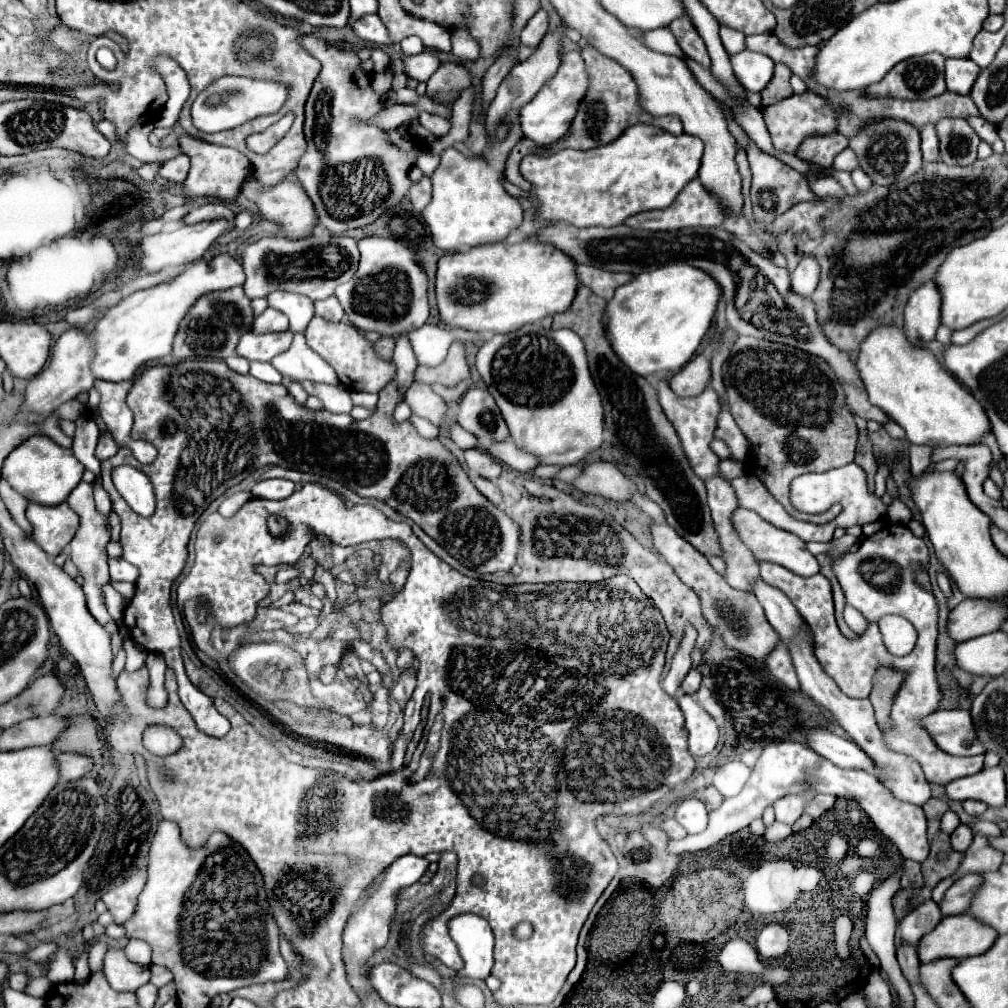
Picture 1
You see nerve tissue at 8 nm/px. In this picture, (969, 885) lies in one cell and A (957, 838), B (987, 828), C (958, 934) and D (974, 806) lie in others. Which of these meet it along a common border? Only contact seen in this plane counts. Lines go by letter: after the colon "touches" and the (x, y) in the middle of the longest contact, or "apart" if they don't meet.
A: apart
B: apart
C: touches (953, 915)
D: apart

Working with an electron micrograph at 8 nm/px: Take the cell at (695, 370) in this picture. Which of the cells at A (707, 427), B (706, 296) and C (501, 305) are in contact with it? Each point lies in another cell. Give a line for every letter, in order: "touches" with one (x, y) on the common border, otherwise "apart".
A: touches (683, 397)
B: touches (684, 364)
C: apart

